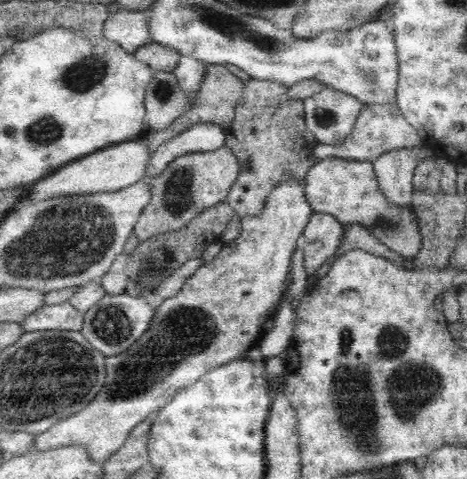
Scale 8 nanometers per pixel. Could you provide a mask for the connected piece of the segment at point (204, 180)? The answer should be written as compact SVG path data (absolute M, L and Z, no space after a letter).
M224 145L208 152L179 156L170 161L170 164L155 177L144 175L141 181L151 186L151 199L134 227L134 234L138 237L139 243L157 235L177 232L206 209L226 202L240 172L238 158Z

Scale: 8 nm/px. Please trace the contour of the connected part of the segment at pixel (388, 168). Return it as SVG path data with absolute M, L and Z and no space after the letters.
M396 148L378 156L373 163L379 189L388 203L398 207L414 204L413 176L417 164L432 156L429 148Z

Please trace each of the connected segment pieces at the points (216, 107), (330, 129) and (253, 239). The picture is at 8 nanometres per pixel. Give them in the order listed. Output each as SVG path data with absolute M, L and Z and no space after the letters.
M207 64L206 74L204 75L201 87L196 92L197 95L195 96L193 107L174 120L169 127L155 132L156 136L144 137L147 148L152 153L156 152L164 141L172 140L180 132L184 132L184 130L188 130L188 128L192 128L198 123L212 123L228 130L235 117L235 106L237 105L238 99L243 95L244 85L238 77L232 75L226 69L226 65Z
M325 86L318 94L303 100L305 123L319 143L336 144L336 142L344 142L352 134L356 118L358 118L363 106L355 96Z
M288 177L288 182L282 182L280 186L276 186L274 190L270 191L270 194L266 197L266 208L260 216L242 216L241 217L241 226L242 233L236 240L232 240L230 243L224 244L222 250L218 252L218 256L211 264L202 265L201 268L198 268L198 271L184 282L183 287L180 289L180 292L173 296L172 298L166 298L160 304L160 308L156 308L156 318L152 316L152 326L142 334L142 339L138 340L138 343L135 343L129 350L122 352L116 356L105 357L106 360L106 384L102 386L102 392L94 396L94 400L90 402L88 408L82 408L80 412L76 412L74 416L54 424L52 428L46 430L42 434L35 435L33 450L37 452L46 452L46 450L54 450L58 447L72 446L72 444L81 444L85 446L87 450L87 455L92 462L104 462L106 459L109 459L119 448L122 448L122 445L126 442L129 432L135 427L138 426L141 422L148 419L151 416L154 416L159 408L166 406L174 395L181 388L190 386L194 384L197 380L200 380L204 374L234 360L236 358L244 357L245 352L250 350L253 346L257 345L258 341L263 338L263 324L266 322L267 318L273 317L273 311L276 306L282 300L283 284L290 274L290 266L292 263L292 254L297 247L297 240L300 238L300 235L304 233L305 227L307 226L310 218L313 216L313 210L308 205L307 198L305 197L304 183L297 182L296 177Z

